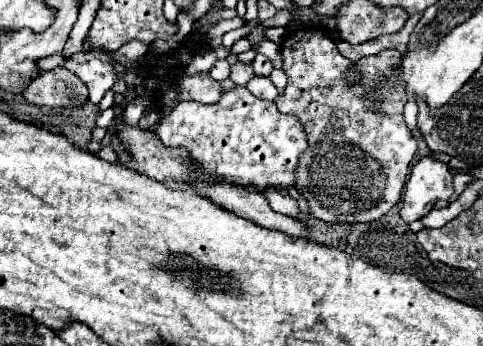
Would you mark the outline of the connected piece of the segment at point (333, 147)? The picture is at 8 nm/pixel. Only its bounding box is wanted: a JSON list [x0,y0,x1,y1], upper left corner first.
[275,23,417,223]

